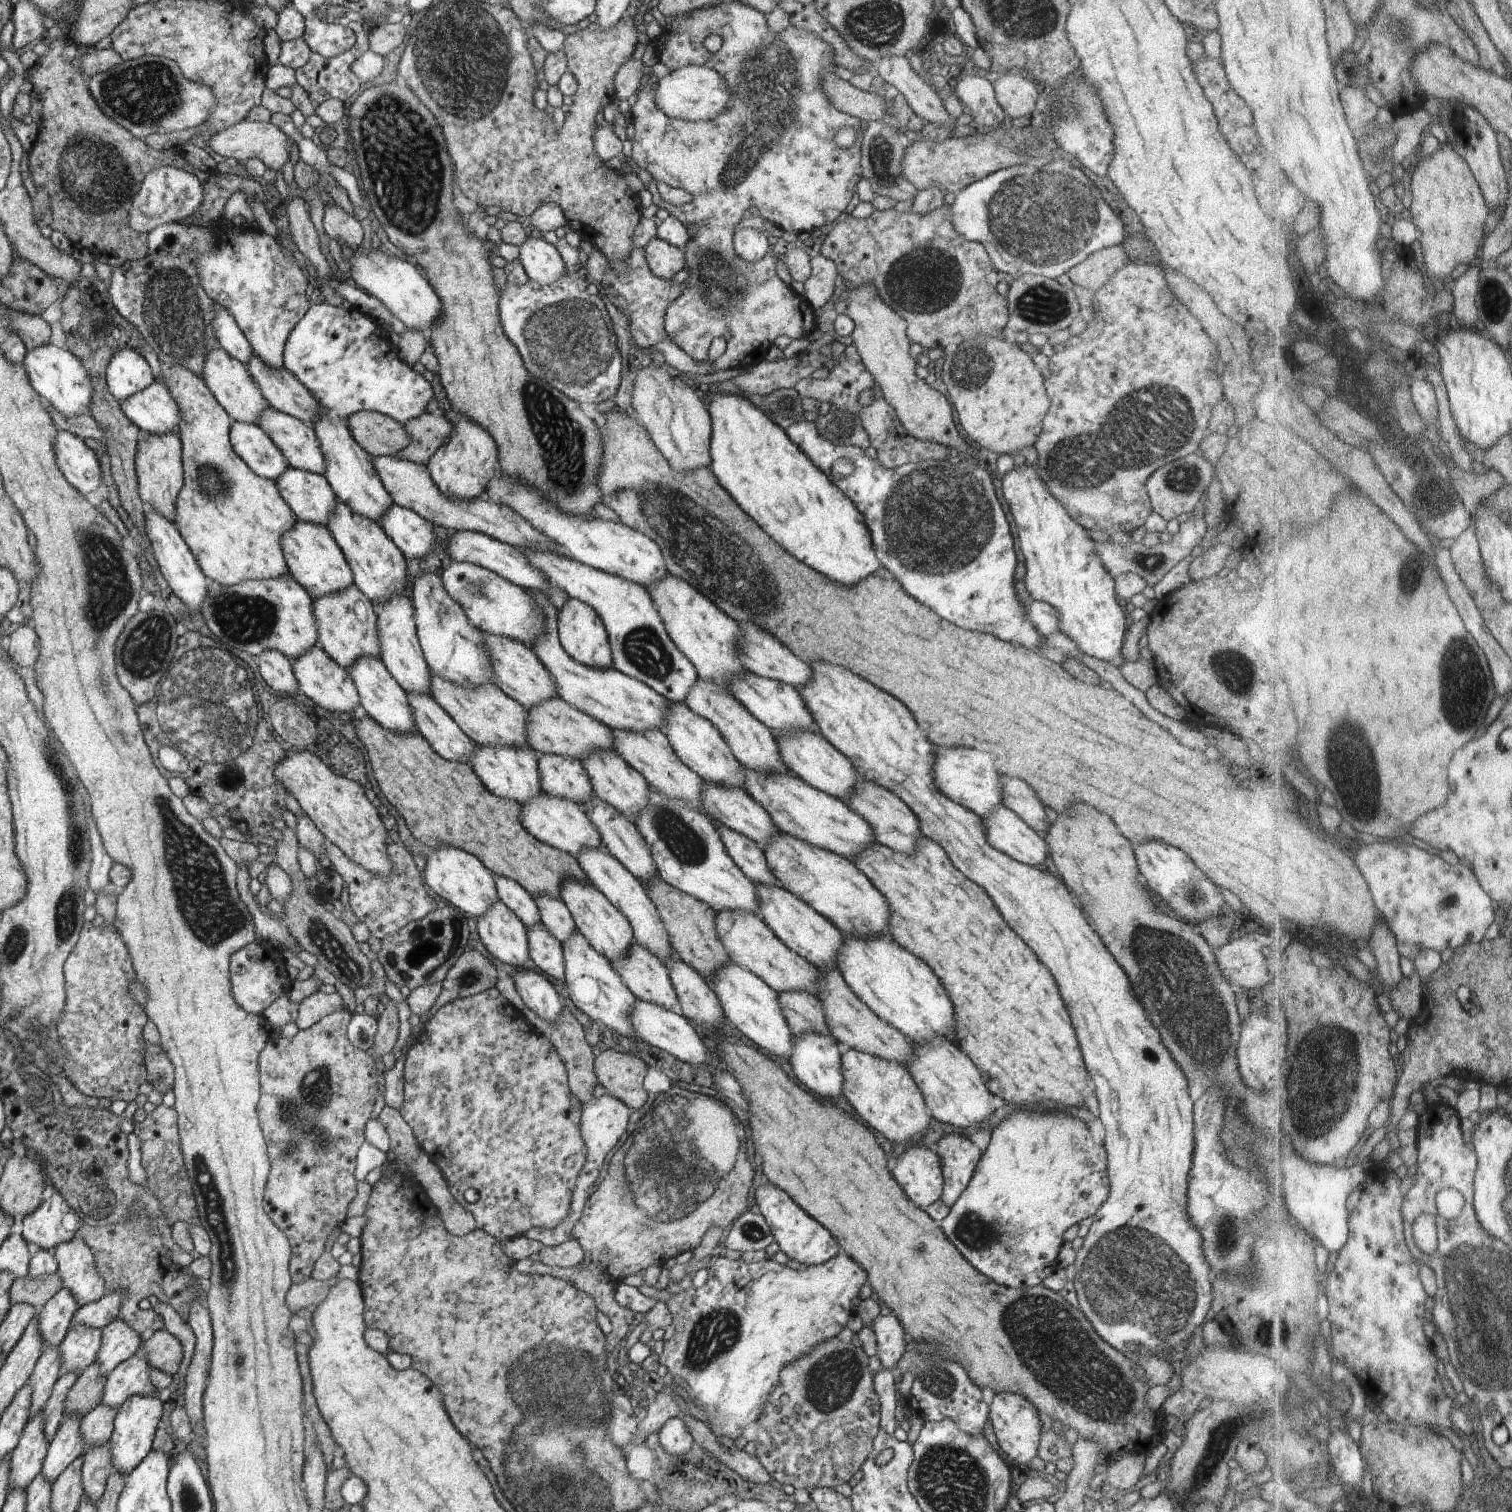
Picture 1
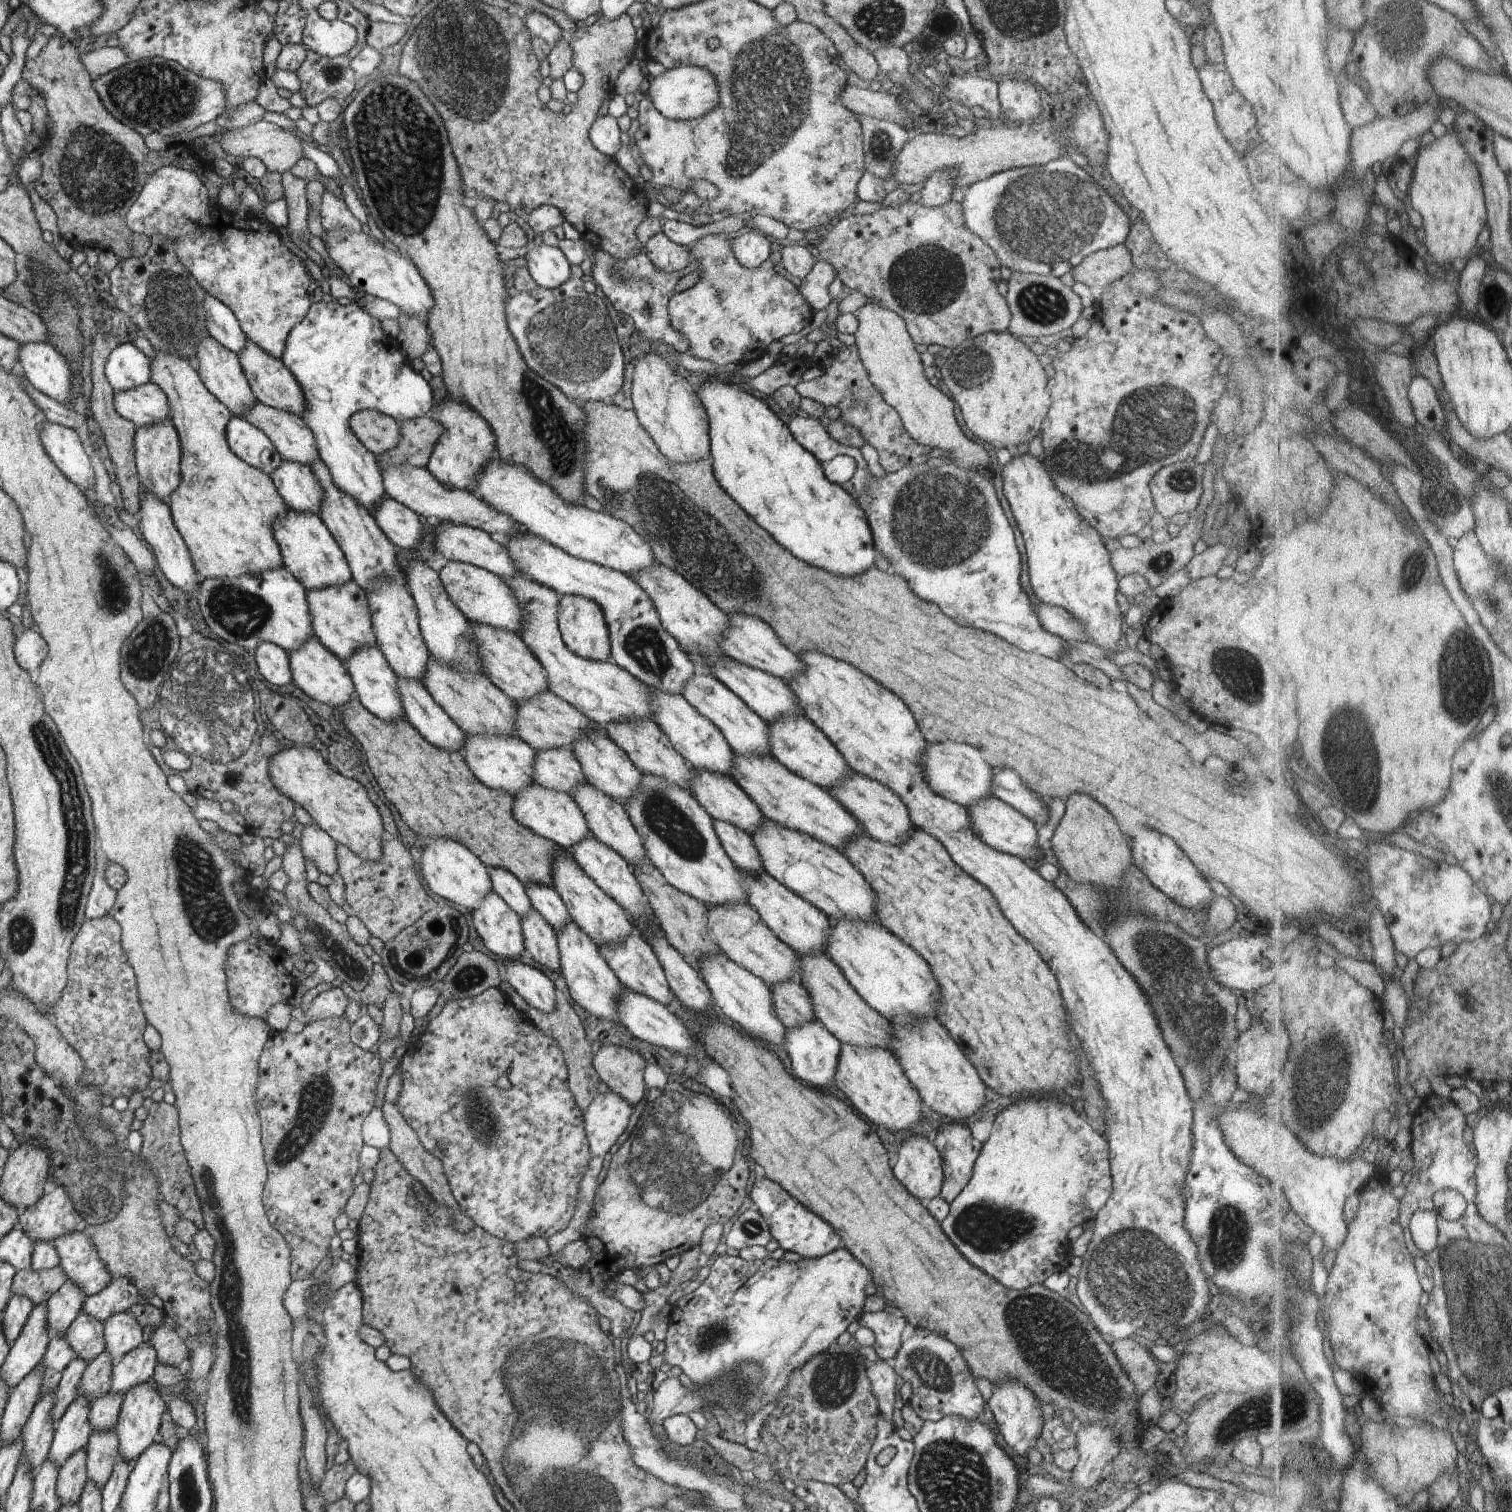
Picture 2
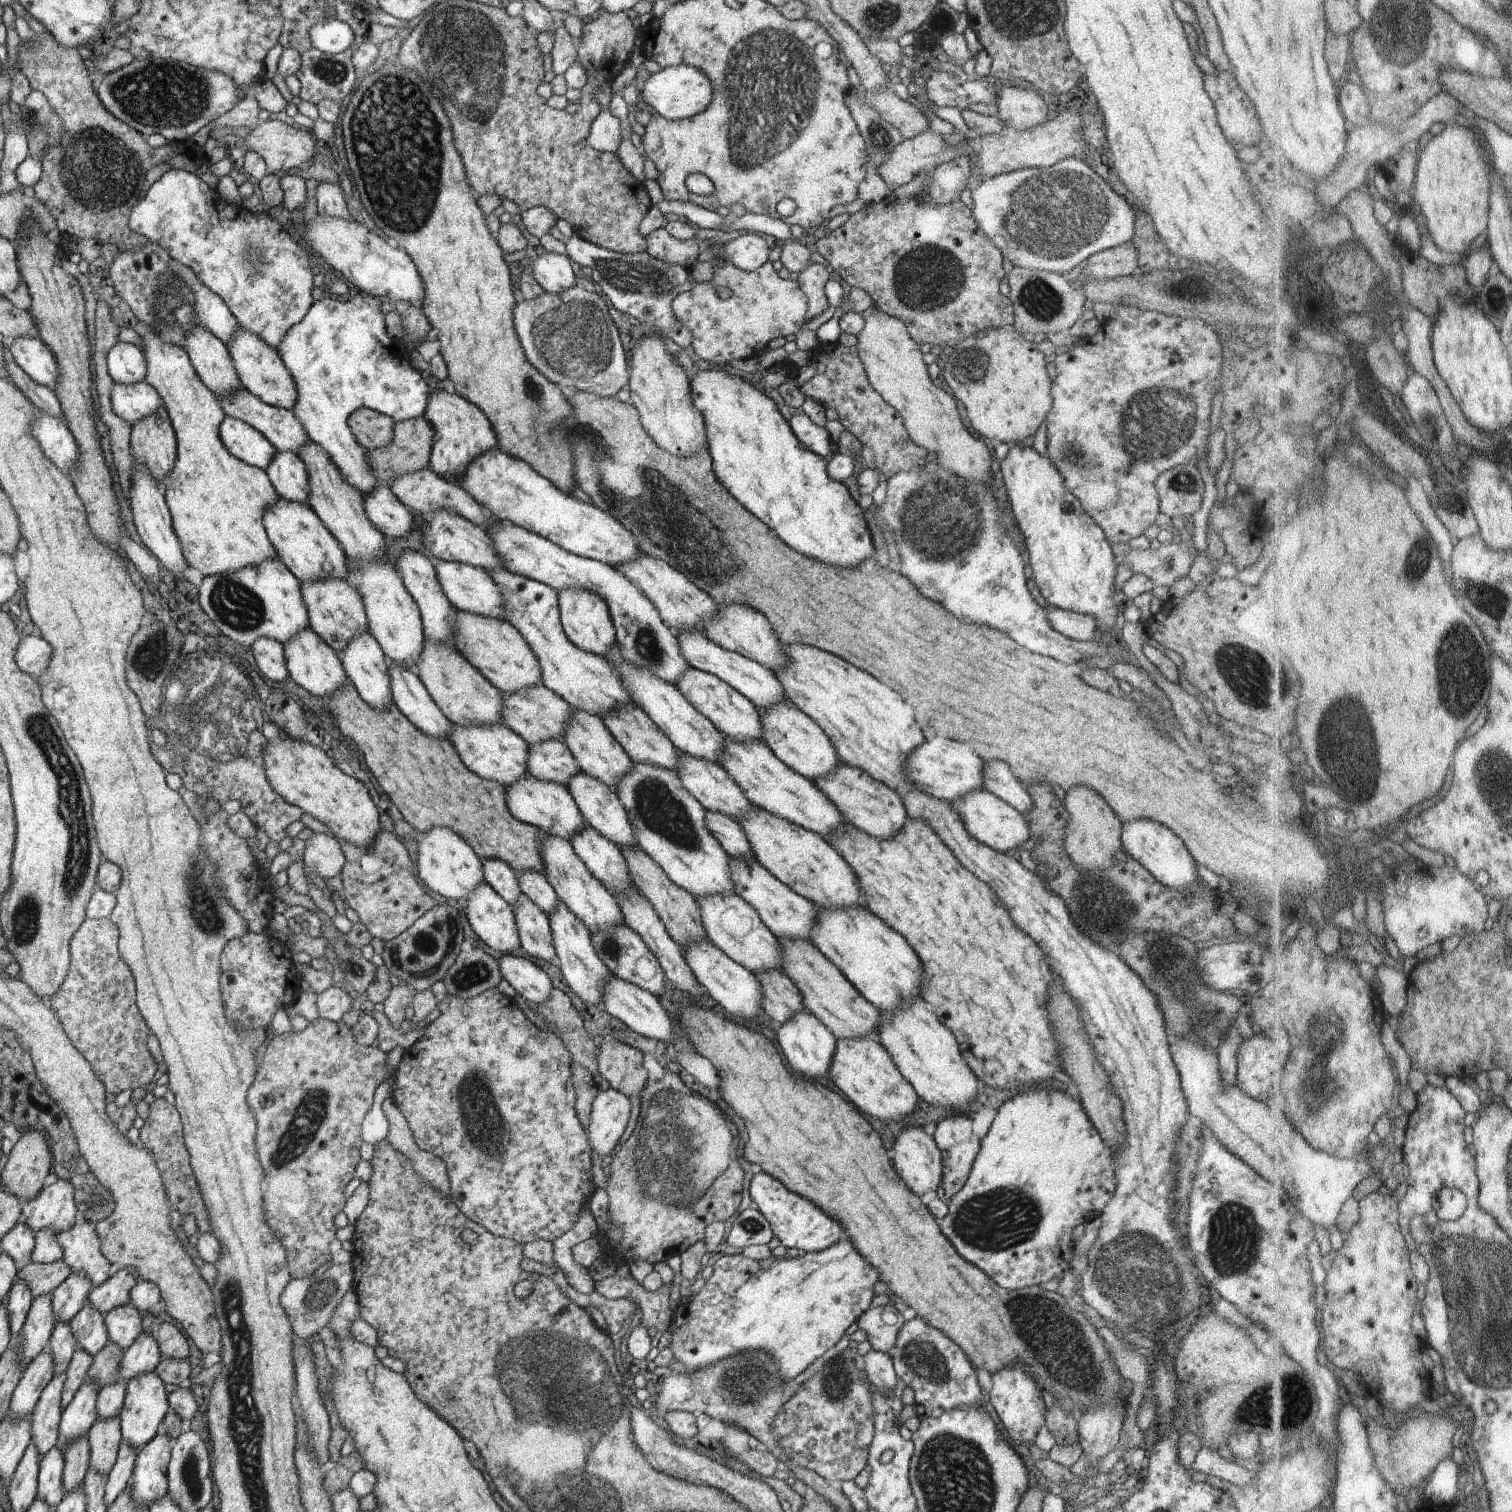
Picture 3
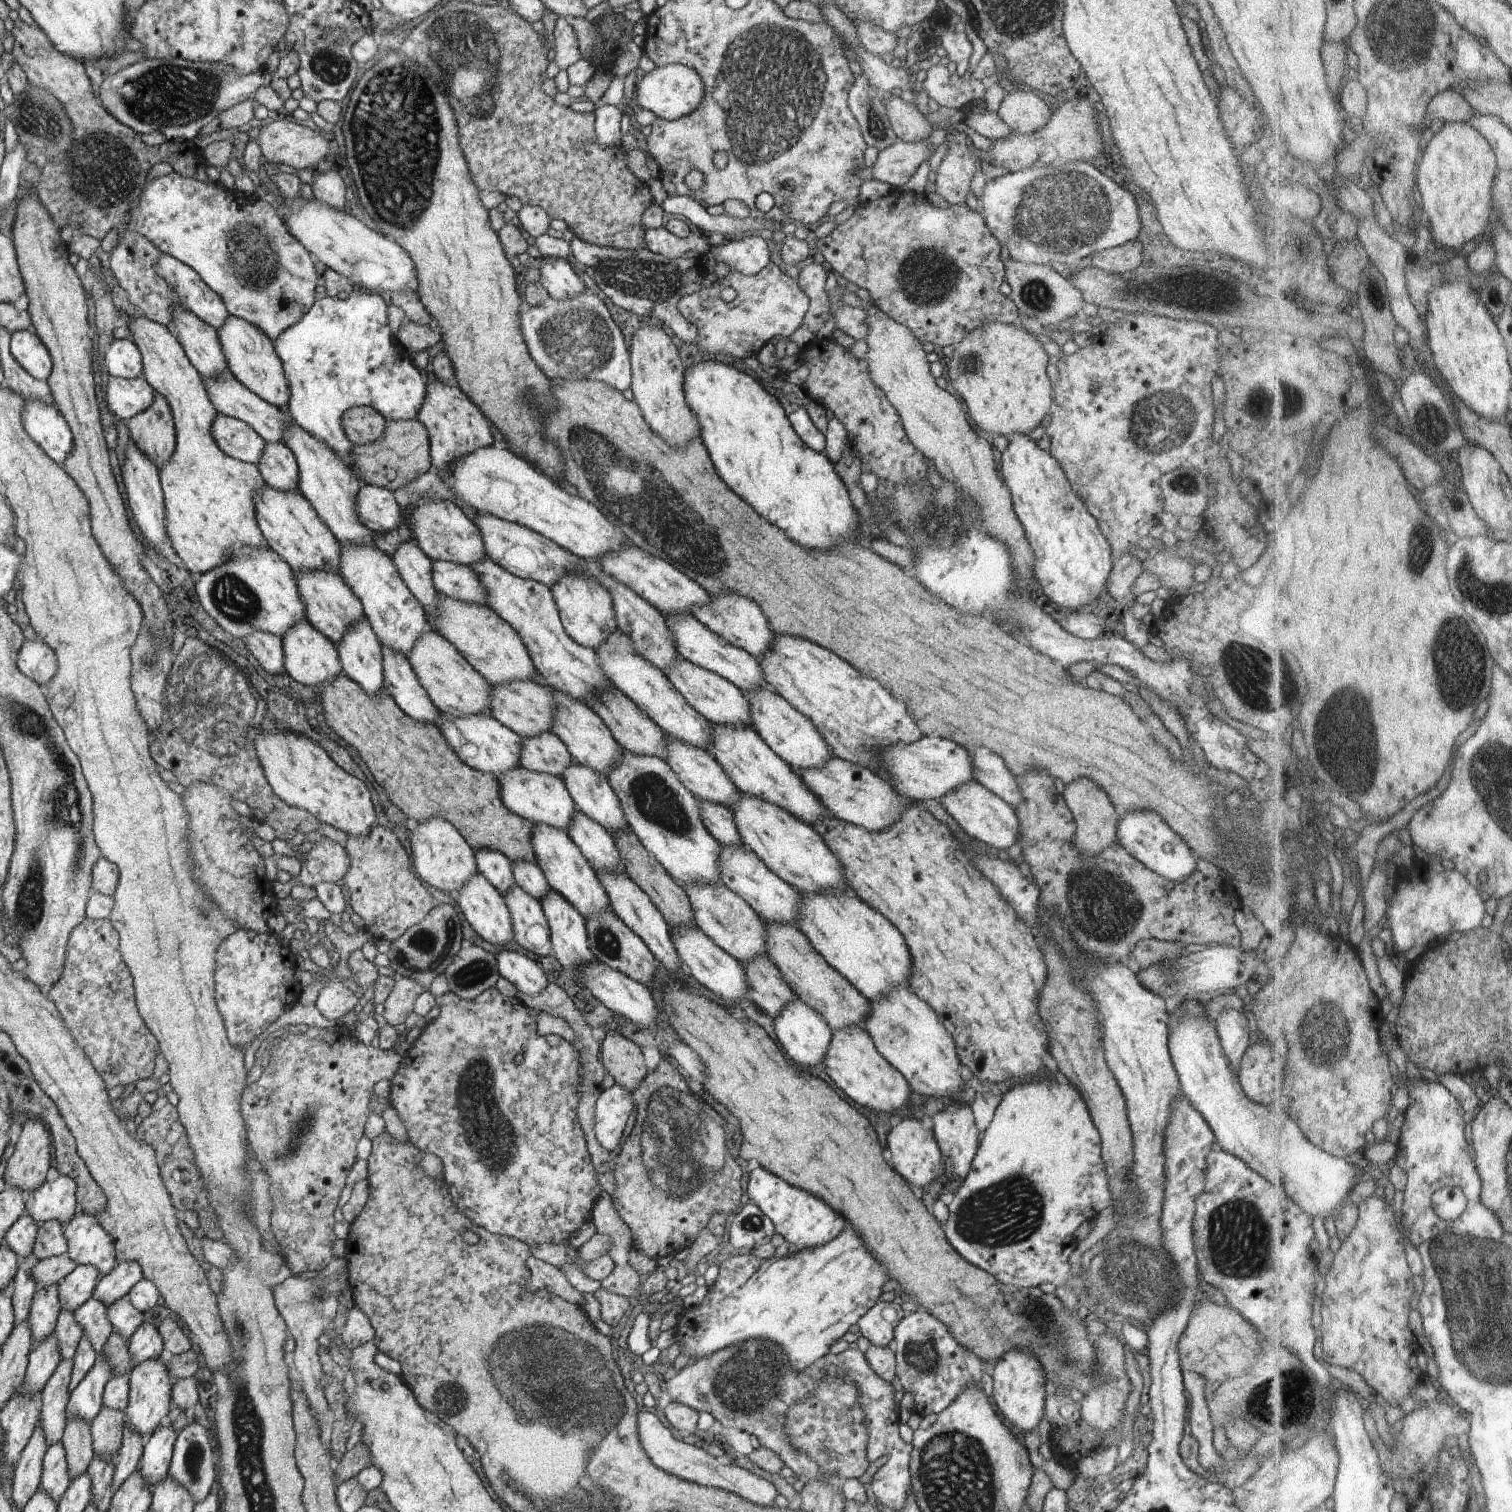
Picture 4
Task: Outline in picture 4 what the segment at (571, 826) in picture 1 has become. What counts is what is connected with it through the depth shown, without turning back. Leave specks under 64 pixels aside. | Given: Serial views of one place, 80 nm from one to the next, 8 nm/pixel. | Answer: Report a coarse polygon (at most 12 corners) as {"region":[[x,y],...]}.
{"region":[[522,765],[499,777],[505,807],[566,832],[576,811],[562,778]]}

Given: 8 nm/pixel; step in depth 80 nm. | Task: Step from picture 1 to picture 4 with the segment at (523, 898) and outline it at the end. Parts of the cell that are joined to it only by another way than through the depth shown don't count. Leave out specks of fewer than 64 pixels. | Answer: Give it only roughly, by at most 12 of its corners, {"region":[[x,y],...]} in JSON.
{"region":[[474,850],[477,872],[502,896],[514,884],[511,861]]}

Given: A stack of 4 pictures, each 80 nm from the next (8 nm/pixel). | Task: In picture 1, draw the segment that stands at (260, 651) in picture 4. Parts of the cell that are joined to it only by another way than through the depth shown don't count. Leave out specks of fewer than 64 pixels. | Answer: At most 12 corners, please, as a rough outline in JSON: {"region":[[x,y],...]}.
{"region":[[279,650],[256,657],[258,672],[278,692],[298,689],[293,663]]}

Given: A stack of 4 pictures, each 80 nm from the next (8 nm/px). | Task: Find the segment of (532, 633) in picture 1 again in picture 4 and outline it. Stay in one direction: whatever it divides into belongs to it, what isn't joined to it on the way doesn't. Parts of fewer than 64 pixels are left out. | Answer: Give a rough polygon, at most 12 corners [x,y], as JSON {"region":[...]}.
{"region":[[433,561],[433,583],[450,598],[488,605],[487,590],[466,565]]}

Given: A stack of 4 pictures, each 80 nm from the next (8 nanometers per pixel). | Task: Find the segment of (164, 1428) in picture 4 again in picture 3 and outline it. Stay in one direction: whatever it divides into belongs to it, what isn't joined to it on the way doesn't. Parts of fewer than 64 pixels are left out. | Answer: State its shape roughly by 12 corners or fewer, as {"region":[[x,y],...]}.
{"region":[[165,1431],[138,1450],[133,1499],[150,1506],[166,1494]]}

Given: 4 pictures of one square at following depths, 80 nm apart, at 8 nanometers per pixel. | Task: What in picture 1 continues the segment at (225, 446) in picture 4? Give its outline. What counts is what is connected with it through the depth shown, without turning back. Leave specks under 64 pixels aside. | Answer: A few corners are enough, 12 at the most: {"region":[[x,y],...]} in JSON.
{"region":[[233,421],[235,452],[258,476],[288,470],[281,449],[256,423]]}

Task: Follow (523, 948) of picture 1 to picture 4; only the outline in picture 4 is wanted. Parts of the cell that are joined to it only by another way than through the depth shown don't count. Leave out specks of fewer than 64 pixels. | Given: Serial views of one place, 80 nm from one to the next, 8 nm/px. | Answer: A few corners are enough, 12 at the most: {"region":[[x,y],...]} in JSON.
{"region":[[474,873],[450,892],[490,944],[512,946],[504,896]]}

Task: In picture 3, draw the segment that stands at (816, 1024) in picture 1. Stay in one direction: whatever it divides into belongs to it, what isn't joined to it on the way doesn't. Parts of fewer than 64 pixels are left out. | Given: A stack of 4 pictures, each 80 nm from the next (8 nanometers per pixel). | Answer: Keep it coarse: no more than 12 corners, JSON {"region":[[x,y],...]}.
{"region":[[782,970],[755,976],[761,1008],[777,1025],[806,1010]]}

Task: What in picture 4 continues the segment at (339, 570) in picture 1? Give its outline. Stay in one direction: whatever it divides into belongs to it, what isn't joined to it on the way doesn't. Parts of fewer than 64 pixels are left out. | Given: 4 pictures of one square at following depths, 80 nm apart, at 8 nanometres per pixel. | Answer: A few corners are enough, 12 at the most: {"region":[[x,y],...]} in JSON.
{"region":[[300,490],[254,491],[267,546],[339,574],[337,537]]}

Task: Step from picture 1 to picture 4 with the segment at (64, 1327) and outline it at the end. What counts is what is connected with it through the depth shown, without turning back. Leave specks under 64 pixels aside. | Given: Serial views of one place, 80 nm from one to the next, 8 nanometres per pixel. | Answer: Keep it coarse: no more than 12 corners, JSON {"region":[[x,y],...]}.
{"region":[[77,1265],[59,1282],[61,1308],[75,1311],[93,1296],[99,1272]]}

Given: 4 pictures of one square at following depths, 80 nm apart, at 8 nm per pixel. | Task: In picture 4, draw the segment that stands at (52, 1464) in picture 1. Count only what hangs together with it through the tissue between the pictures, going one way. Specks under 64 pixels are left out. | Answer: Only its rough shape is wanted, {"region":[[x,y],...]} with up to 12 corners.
{"region":[[102,1352],[71,1392],[67,1420],[89,1423],[103,1405],[113,1368]]}

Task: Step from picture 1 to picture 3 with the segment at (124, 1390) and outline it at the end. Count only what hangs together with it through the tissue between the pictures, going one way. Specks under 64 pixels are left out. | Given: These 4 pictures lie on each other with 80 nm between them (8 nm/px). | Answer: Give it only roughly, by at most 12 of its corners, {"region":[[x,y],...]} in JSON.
{"region":[[142,1331],[124,1350],[127,1382],[154,1371],[162,1360],[155,1335]]}

